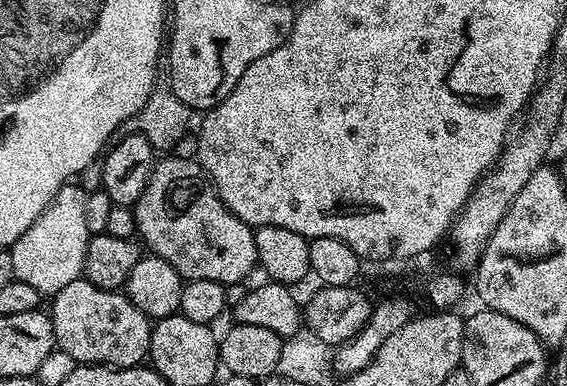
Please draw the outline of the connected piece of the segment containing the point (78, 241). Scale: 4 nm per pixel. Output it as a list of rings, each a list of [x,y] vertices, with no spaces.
[[[75,185],[60,192],[55,202],[17,244],[21,277],[44,293],[54,293],[84,278],[93,232],[88,219],[88,192],[78,191]]]

